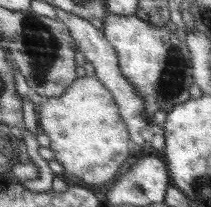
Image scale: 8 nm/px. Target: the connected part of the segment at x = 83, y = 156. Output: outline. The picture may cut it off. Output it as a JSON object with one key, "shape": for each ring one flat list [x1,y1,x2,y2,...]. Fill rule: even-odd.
{"shape":[[98,75,92,77,80,77,74,82,64,96,50,98,41,106,39,126,41,132,49,136,50,148,55,152,55,159,60,162,66,172,74,174,88,184,104,184,112,178,118,178,123,172,126,160,132,156,132,142,129,125,122,117,121,105,117,97,102,83]]}

